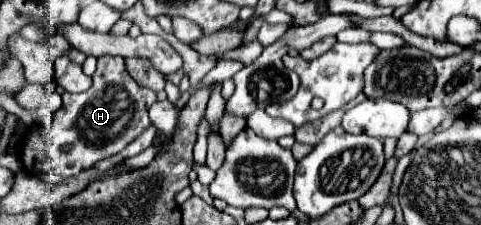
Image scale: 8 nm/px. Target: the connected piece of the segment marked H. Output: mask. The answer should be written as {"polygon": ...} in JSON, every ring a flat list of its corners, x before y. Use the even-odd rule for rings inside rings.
{"polygon":[[102,55,98,57,98,69,92,75,92,87,76,95,64,93,62,99,64,105,54,115,54,123,46,127,46,141,34,149,28,145,26,153,22,151,22,163,28,171,74,177,80,171,90,169,94,163,116,155,150,125,148,109,156,101,156,93,140,87,128,75,122,57],[64,143,72,143,74,149,62,153]]}

